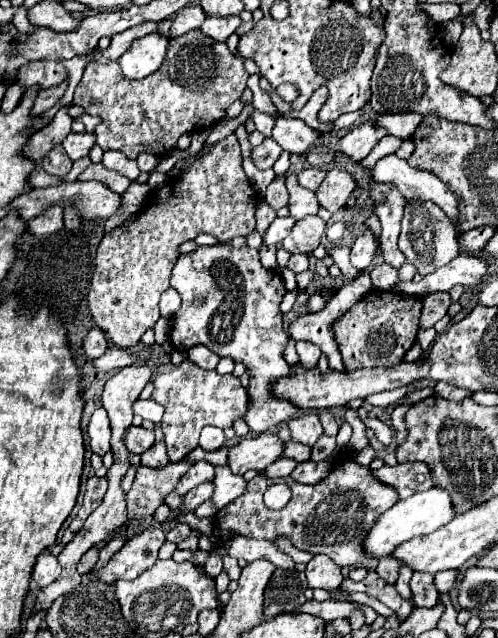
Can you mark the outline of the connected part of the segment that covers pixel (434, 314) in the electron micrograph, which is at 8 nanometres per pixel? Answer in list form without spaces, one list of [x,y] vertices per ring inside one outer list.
[[[433,292],[423,298],[423,312],[421,312],[421,328],[431,328],[439,322],[449,308],[451,300],[447,292]]]

